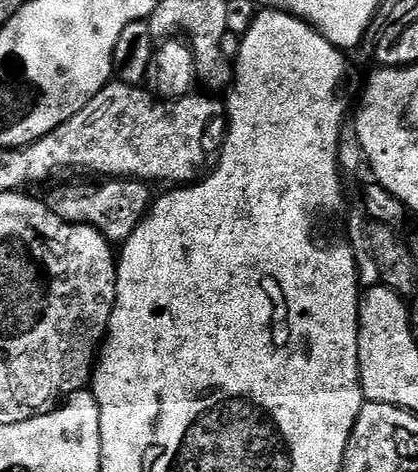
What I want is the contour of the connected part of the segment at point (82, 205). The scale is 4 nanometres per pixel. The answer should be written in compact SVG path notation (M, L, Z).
M112 178L101 184L104 184L101 188L84 193L74 188L62 188L46 196L46 203L49 210L58 214L58 218L71 224L89 224L113 245L120 246L148 215L154 192L148 189L151 187L147 183L127 178Z

